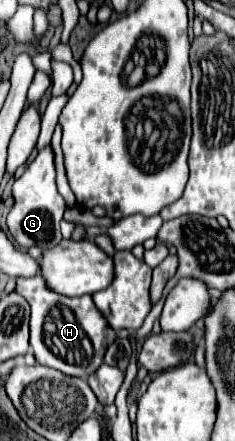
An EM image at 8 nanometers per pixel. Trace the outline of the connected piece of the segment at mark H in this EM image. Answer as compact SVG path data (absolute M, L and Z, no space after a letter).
M40 276L16 278L16 292L24 296L30 304L30 346L40 364L56 368L66 376L76 376L84 380L100 368L106 348L114 342L116 334L112 332L104 316L100 316L100 310L94 306L90 296L60 296L56 292L50 292Z

